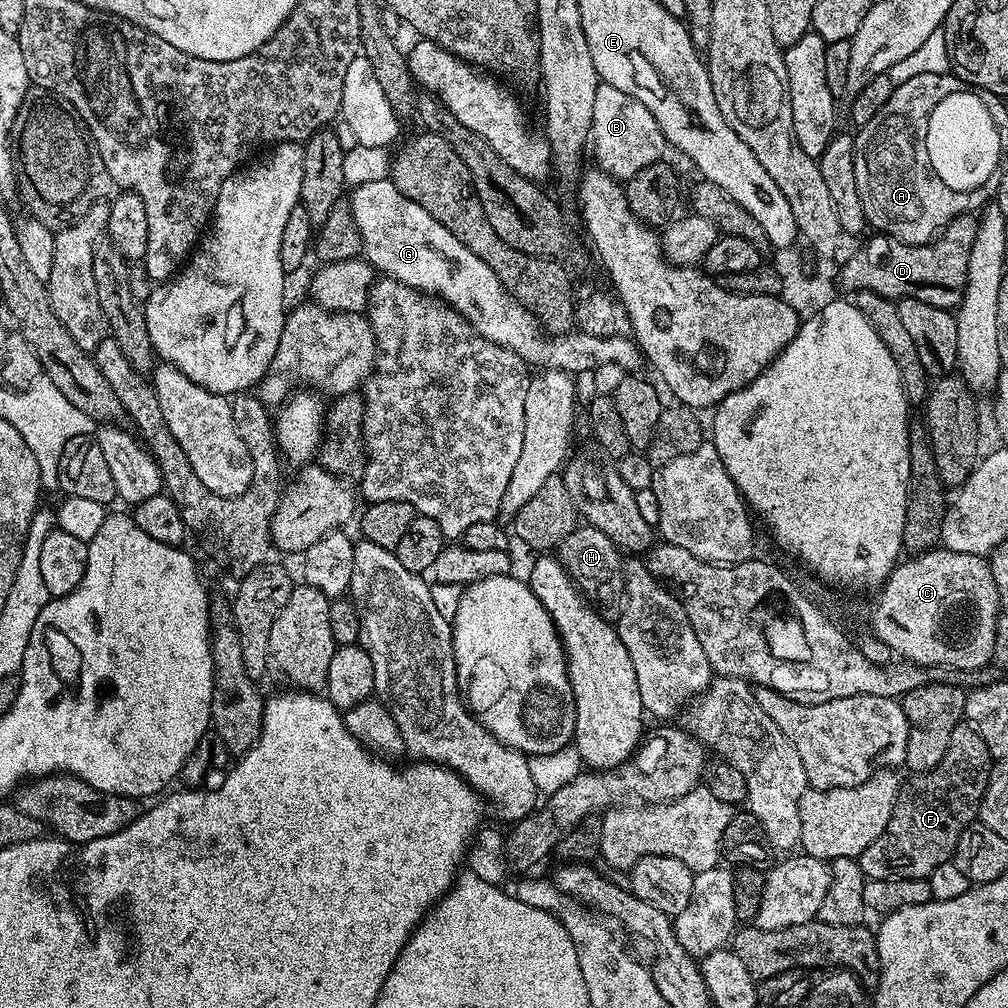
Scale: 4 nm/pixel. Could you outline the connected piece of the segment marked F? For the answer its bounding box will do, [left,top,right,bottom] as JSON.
[858,722,993,880]

